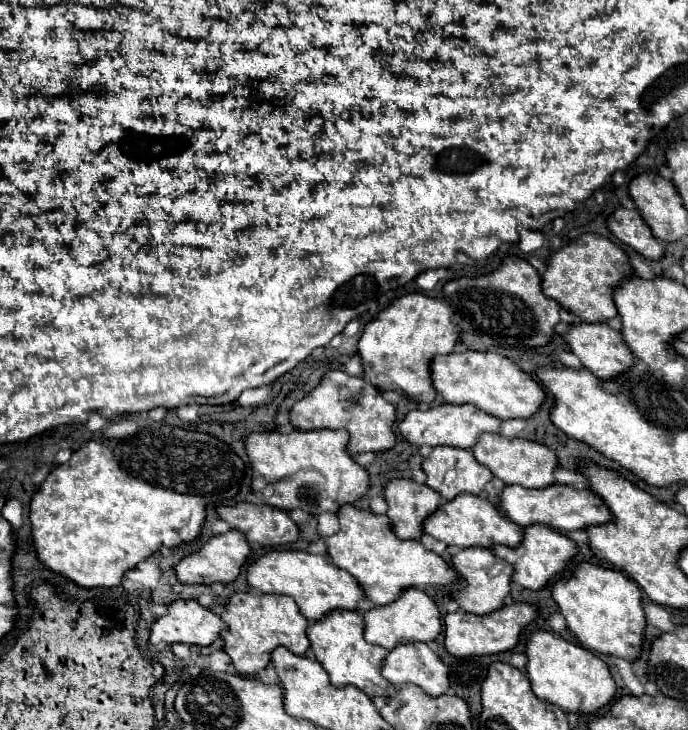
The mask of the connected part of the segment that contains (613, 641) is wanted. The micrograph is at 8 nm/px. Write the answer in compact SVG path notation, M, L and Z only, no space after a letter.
M583 562L569 576L561 576L553 584L551 594L559 604L569 630L585 648L599 654L623 658L627 662L639 658L647 624L641 604L643 598L637 584L623 572Z

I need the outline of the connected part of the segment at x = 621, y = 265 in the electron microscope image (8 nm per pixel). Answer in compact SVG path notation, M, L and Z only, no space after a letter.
M583 234L577 244L569 244L553 254L543 274L543 292L585 322L607 322L617 316L613 302L615 288L631 276L633 268L621 246L597 234Z

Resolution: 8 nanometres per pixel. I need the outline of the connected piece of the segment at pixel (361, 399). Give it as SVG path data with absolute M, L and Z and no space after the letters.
M341 370L327 372L321 384L293 406L291 422L299 430L319 430L319 428L347 430L351 434L349 446L347 446L347 452L351 456L361 452L391 450L397 440L393 432L395 406L383 400L379 390L371 382L367 382L365 378L349 376L347 372L341 372Z

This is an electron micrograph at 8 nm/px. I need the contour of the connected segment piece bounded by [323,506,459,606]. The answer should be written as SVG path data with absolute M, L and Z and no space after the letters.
M343 506L339 510L341 530L329 538L323 538L329 548L329 560L353 574L365 596L375 606L385 606L395 602L407 588L425 586L449 586L455 584L457 572L435 552L425 550L421 542L399 540L393 532L389 516L373 514L371 510L357 510L353 506Z

